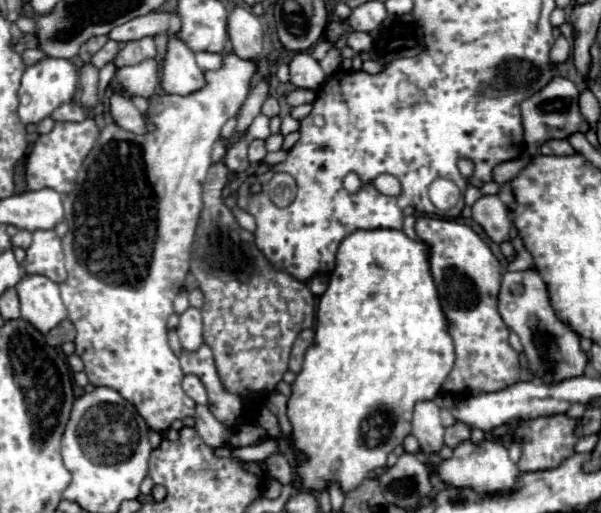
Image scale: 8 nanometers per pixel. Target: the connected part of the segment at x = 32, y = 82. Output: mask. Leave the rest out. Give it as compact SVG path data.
M44 58L36 62L34 66L28 66L24 70L20 88L18 88L18 116L24 124L38 124L40 120L48 118L52 110L56 110L60 104L72 102L76 94L76 84L78 84L78 70L70 60L54 60L54 58Z

